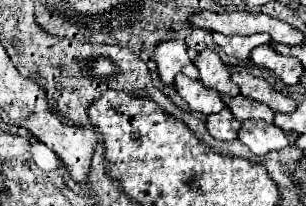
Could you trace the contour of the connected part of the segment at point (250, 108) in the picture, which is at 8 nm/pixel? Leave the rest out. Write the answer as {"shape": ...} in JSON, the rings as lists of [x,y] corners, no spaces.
{"shape":[[[222,95],[222,99],[224,99],[224,103],[228,105],[228,109],[234,113],[234,117],[238,121],[246,121],[246,119],[262,119],[266,123],[274,121],[274,111],[268,105],[252,101],[244,95],[238,95],[238,97]]]}

